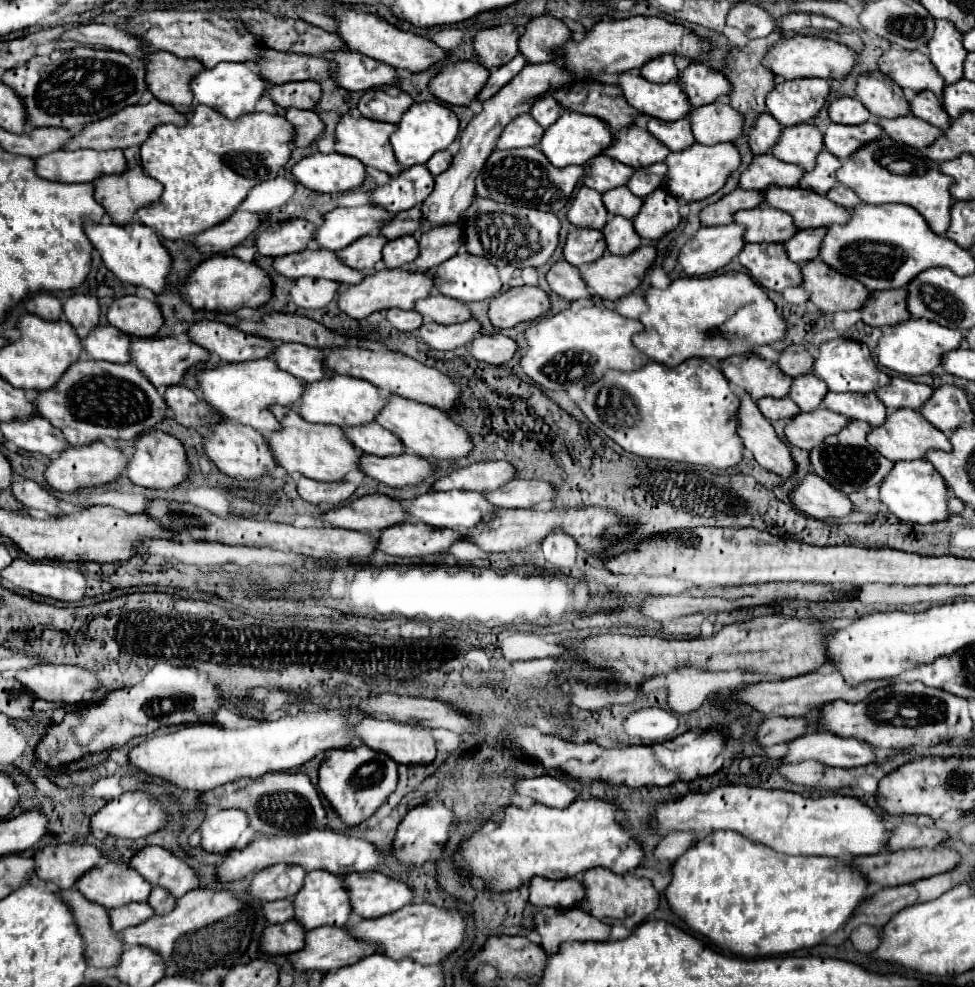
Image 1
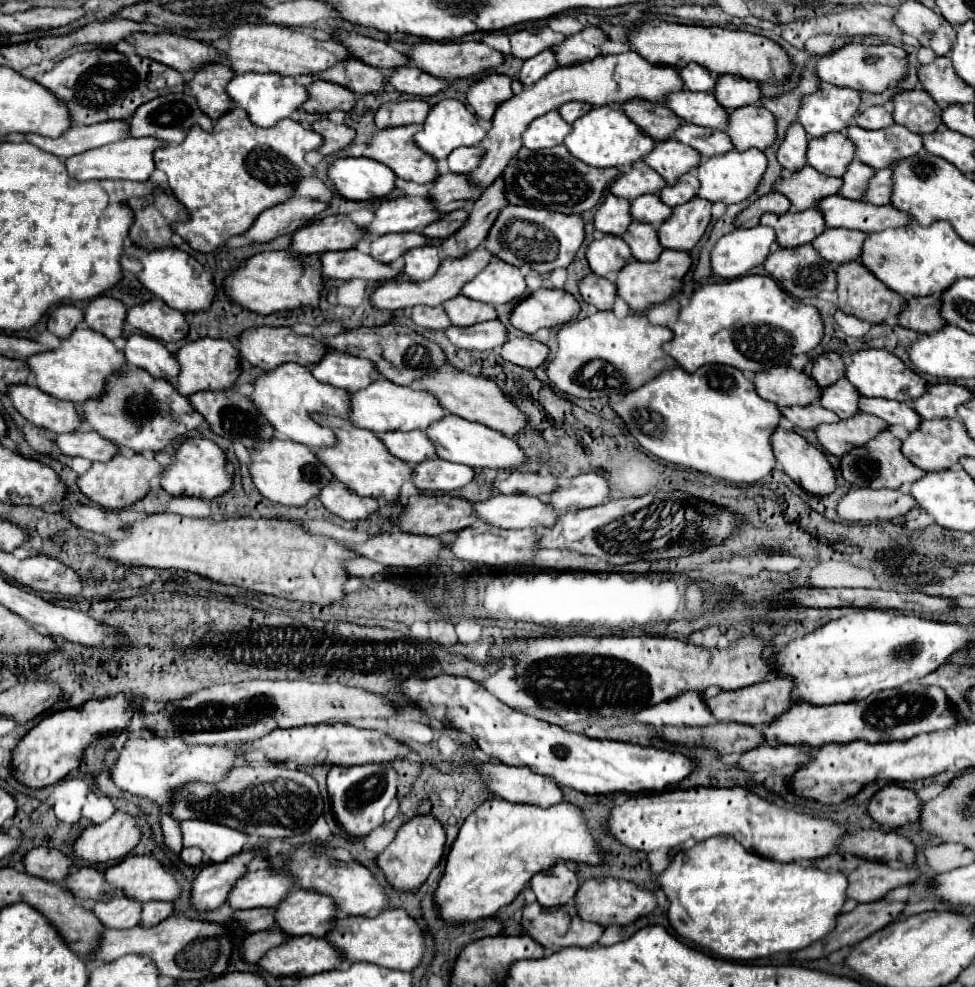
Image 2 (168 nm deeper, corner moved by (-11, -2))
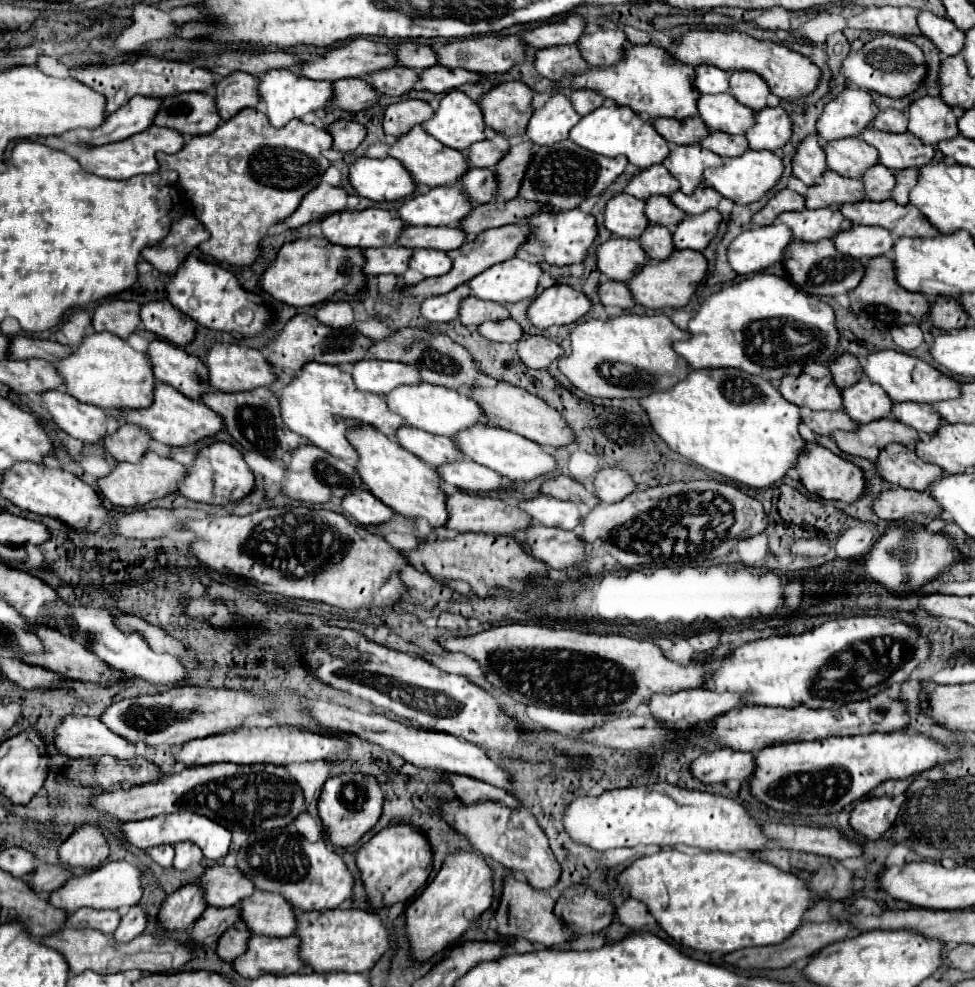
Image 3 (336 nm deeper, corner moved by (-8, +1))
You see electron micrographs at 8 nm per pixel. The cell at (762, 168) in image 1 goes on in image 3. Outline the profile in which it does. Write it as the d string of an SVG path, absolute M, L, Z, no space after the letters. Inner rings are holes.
M826 170L822 182L808 188L806 208L810 210L834 208L840 204L852 204L862 200L866 200L866 194L864 194L864 184L860 180L844 178L832 170Z

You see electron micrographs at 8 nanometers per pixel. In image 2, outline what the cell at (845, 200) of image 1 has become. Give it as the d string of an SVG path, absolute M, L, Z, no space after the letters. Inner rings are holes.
M877 169L875 175L869 179L863 201L873 205L889 205L889 183L891 183L891 171Z

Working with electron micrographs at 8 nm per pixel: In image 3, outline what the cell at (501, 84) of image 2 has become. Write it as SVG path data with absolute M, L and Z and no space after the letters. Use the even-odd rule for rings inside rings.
M506 82L492 88L480 102L484 122L508 138L524 136L532 116L532 94L522 82Z

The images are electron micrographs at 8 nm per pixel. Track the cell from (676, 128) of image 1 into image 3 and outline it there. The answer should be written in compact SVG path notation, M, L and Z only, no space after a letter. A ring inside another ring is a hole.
M710 132L710 136L700 140L698 144L712 150L714 154L718 154L722 158L742 156L748 150L746 136L732 136L732 134L726 134L726 132Z

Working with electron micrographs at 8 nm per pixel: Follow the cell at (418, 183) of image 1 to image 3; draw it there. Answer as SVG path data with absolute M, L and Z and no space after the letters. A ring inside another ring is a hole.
M472 168L462 176L460 182L474 204L492 202L498 196L496 172L490 168Z

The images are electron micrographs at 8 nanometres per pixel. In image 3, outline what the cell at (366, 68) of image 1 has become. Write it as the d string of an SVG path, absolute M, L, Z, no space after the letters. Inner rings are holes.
M432 66L432 68L426 68L422 70L420 74L420 80L422 80L422 86L424 90L430 90L434 94L440 94L440 92L450 92L462 84L468 84L468 82L480 82L484 80L486 76L484 74L478 74L478 72L470 72L470 70L462 70L462 68L456 68L456 70L450 70L446 66Z

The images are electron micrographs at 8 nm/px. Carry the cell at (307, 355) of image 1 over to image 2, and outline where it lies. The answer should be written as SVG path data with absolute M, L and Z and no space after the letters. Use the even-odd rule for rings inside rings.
M327 351L317 363L313 363L311 373L317 381L341 387L345 391L359 391L371 383L371 373L375 371L373 363L353 355Z

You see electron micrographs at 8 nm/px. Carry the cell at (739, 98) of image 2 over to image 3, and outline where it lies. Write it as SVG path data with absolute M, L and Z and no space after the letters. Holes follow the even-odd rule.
M736 70L730 76L730 92L738 102L758 112L766 108L766 98L770 94L770 88L760 74L750 70L742 70L742 72Z

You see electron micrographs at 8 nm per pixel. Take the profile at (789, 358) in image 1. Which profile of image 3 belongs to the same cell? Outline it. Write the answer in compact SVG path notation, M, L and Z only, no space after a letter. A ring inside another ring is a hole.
M852 354L840 356L836 362L830 364L830 370L832 370L834 382L838 384L840 390L850 388L850 386L858 384L864 378L864 370L860 366L860 360L856 356L852 356Z

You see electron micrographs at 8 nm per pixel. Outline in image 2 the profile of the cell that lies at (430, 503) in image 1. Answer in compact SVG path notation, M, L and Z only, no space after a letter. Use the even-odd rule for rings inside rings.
M493 495L485 501L475 501L473 511L479 523L501 529L551 527L557 513L539 497L529 495Z

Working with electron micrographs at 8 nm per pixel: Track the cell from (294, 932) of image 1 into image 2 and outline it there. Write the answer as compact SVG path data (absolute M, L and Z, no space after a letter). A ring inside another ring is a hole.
M275 927L275 929L265 929L265 931L259 931L259 933L253 933L253 935L249 935L245 941L243 941L243 951L241 951L241 955L243 955L243 959L247 961L247 963L257 963L267 951L271 951L271 949L275 949L275 947L279 947L279 945L283 945L285 941L289 941L291 937L285 933L285 931L281 931L279 927Z

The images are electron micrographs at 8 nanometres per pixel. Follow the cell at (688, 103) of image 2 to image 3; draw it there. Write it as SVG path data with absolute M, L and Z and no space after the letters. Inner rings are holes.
M702 94L698 100L700 118L718 132L746 134L756 124L756 112L740 104L732 94Z

